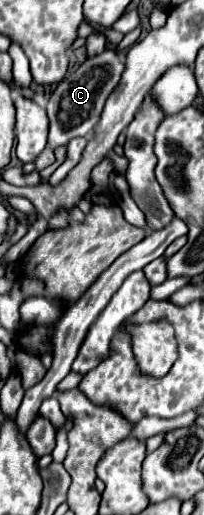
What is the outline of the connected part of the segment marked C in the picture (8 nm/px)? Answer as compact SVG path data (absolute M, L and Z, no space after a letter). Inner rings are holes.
M104 50L102 54L96 54L92 58L86 58L72 74L68 74L52 92L46 112L50 118L50 136L48 146L56 148L62 144L68 144L76 136L88 136L92 128L98 124L102 108L108 100L108 96L114 92L114 88L120 82L120 76L124 72L124 62L114 50Z

